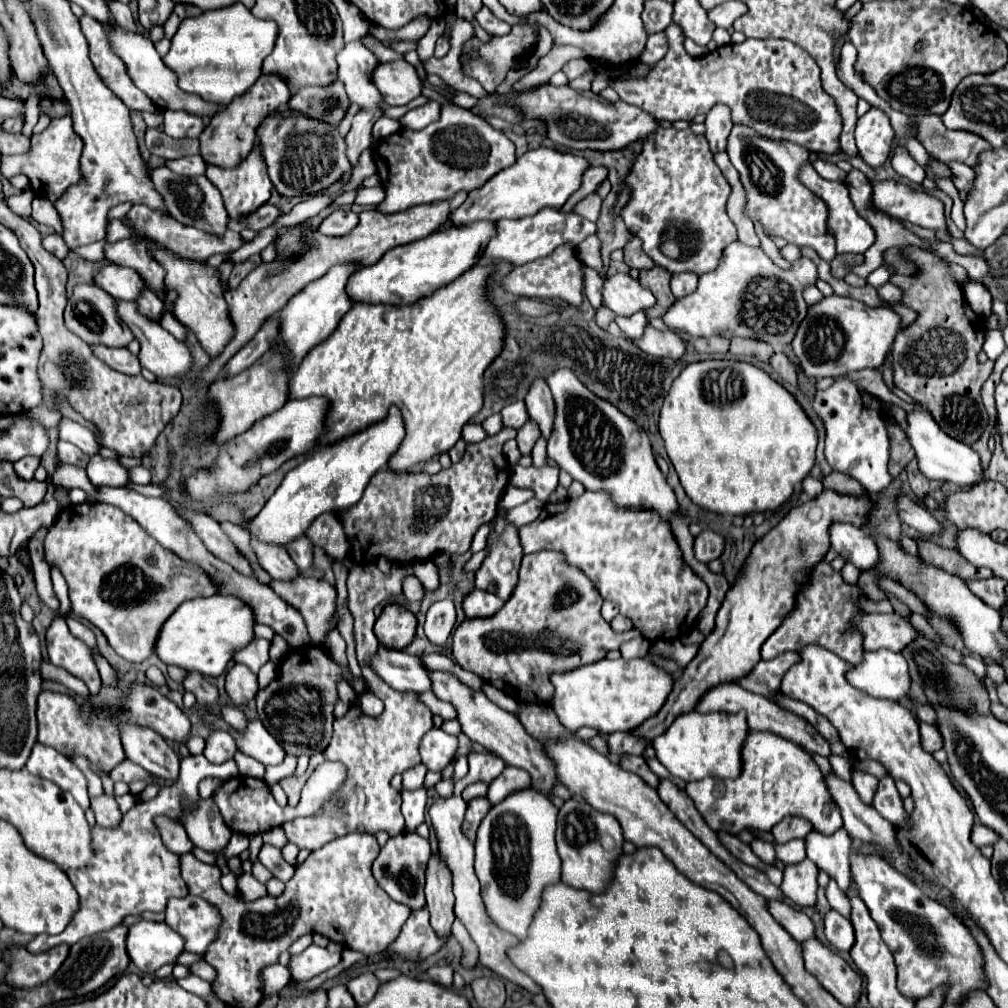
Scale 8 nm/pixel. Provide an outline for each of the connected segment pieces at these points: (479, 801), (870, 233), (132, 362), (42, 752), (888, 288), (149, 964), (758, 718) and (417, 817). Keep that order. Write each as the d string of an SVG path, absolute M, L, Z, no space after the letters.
M474 798L474 800L468 802L466 816L464 816L464 822L462 822L462 832L466 834L468 840L476 838L478 824L482 822L482 816L486 816L488 810L490 810L490 802L486 798Z
M826 180L826 204L830 208L830 230L836 236L836 250L842 252L866 252L874 240L874 228L854 208L844 182Z
M92 346L92 352L104 360L112 370L122 374L140 374L140 362L136 356L128 352L128 348L108 348L108 346Z
M36 742L32 754L30 754L28 762L26 762L26 770L32 772L32 774L38 774L42 778L52 780L52 758L66 758L66 756L60 754L52 746L46 746L46 744Z
M884 284L884 286L880 286L878 292L880 292L880 296L882 296L886 302L890 302L890 304L894 304L894 302L900 300L900 290L898 290L896 286L892 286L892 284Z
M140 920L128 928L126 948L130 960L146 974L162 968L164 964L176 964L184 952L184 938L168 924Z
M718 684L716 688L708 690L704 694L704 698L700 700L700 704L696 706L696 712L728 712L728 714L744 712L750 730L768 730L768 732L774 732L774 734L778 734L782 738L788 738L788 740L796 742L798 746L802 746L810 754L830 756L828 740L822 738L822 734L804 716L798 716L798 714L788 712L788 710L782 710L776 704L772 704L768 698L744 690L740 684Z
M416 788L416 790L402 790L402 814L406 818L406 830L412 832L416 830L418 824L424 822L424 812L426 812L426 788Z

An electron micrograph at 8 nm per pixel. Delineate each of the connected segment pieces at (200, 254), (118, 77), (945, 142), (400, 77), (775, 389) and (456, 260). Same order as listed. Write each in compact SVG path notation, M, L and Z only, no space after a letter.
M132 206L130 212L124 216L124 218L116 218L108 224L108 234L106 234L106 242L108 244L114 244L118 240L124 240L124 238L130 238L132 234L144 234L148 238L154 238L162 244L166 244L170 250L174 250L178 256L182 258L190 258L190 260L206 260L208 256L212 254L224 254L224 252L234 252L238 250L242 244L246 244L248 240L244 240L238 232L234 230L228 230L224 236L210 236L198 228L192 228L192 226L184 226L184 224L178 224L178 220L174 220L172 216L166 216L162 212L154 212L146 206Z
M84 14L80 18L80 26L82 32L88 40L90 46L90 60L98 72L98 76L102 78L102 82L130 108L130 110L146 110L146 112L156 112L154 102L134 86L134 82L130 80L128 72L126 72L126 64L124 60L114 52L106 30L102 28L102 24L98 24L98 20L94 20L92 16Z
M926 114L926 116L912 116L916 124L916 138L918 142L940 162L962 160L968 166L974 166L978 160L978 152L990 148L990 144L968 130L950 130L944 126L942 116Z
M406 60L378 64L372 74L372 80L382 92L384 102L390 106L406 106L422 92L422 80L416 68Z
M704 360L688 364L664 396L660 408L660 434L668 458L674 464L688 498L704 510L730 516L776 510L792 496L794 484L802 482L814 466L814 450L818 442L816 428L798 402L764 370L744 362L720 362L734 360Z
M474 222L462 228L446 228L444 232L430 234L418 242L390 248L376 264L364 266L348 278L346 294L352 302L364 304L390 304L412 306L420 298L434 294L440 286L456 280L464 270L472 268L482 256L486 240L494 236L494 224Z

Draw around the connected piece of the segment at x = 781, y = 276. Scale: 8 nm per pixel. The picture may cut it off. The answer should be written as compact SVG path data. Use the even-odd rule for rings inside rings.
M732 242L724 250L718 268L702 274L698 288L692 294L678 298L662 320L670 330L686 332L690 338L722 334L730 338L742 336L762 340L772 346L790 344L808 308L802 290L818 280L814 278L818 276L814 270L810 260L796 260L790 270L780 270L762 248Z

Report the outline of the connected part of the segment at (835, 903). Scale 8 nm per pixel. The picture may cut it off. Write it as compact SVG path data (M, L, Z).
M830 878L826 888L826 896L828 896L830 906L832 906L836 912L840 912L844 918L850 916L850 910L852 910L852 908L850 908L850 902L848 902L848 898L844 898L844 894L838 890L837 883L833 878Z

